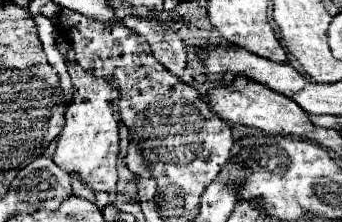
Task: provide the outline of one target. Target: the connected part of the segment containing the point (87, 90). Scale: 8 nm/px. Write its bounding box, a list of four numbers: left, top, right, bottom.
[54,37,118,191]

